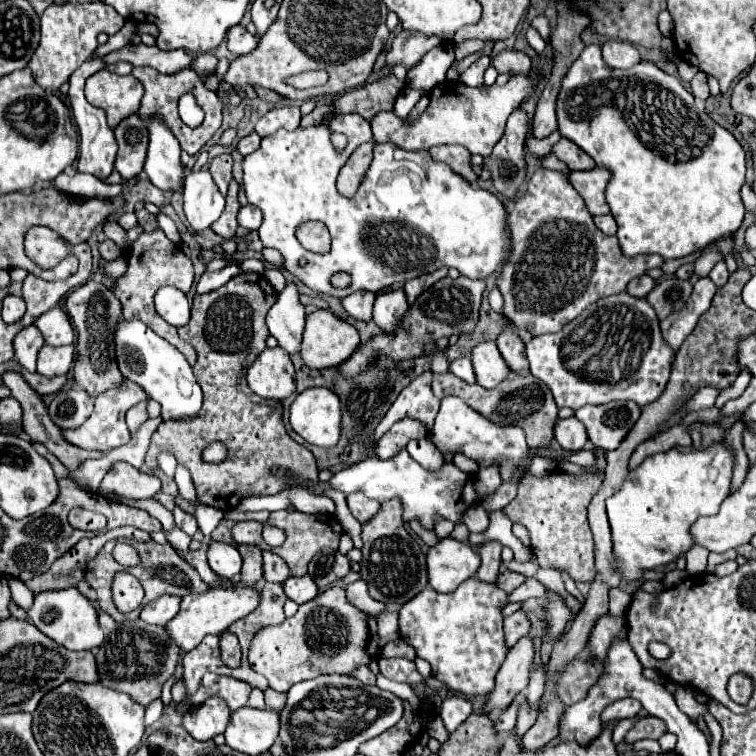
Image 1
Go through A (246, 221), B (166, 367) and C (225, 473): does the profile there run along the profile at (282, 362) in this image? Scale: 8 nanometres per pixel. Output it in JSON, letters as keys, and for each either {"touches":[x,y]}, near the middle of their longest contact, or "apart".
{"A":"apart","B":"apart","C":{"touches":[249,385]}}

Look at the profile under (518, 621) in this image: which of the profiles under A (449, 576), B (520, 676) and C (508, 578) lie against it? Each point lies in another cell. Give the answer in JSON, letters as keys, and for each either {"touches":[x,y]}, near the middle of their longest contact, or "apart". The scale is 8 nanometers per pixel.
{"A":"apart","B":{"touches":[518,640]},"C":"apart"}

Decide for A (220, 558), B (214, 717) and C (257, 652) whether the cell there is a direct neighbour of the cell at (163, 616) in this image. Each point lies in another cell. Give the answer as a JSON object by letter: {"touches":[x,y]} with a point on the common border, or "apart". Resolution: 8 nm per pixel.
{"A":"apart","B":"apart","C":"apart"}

